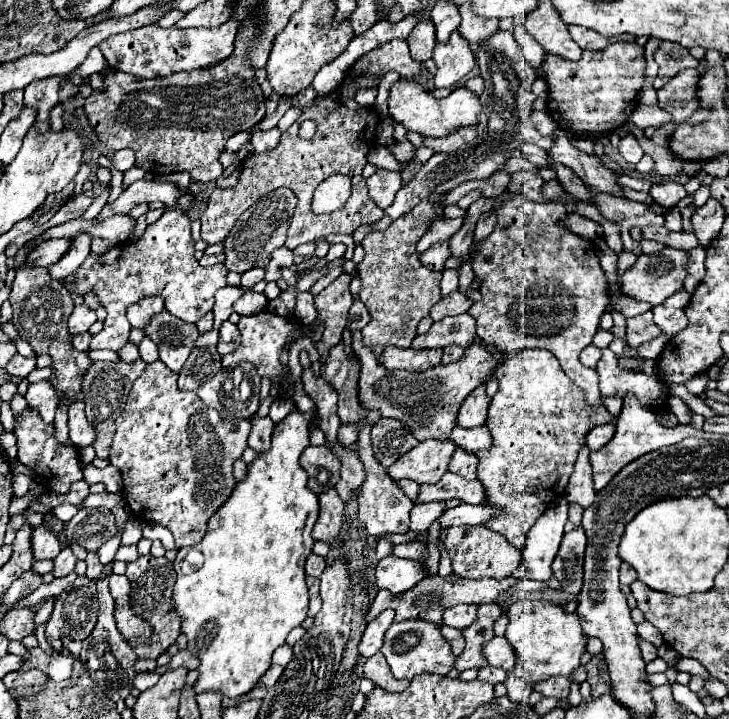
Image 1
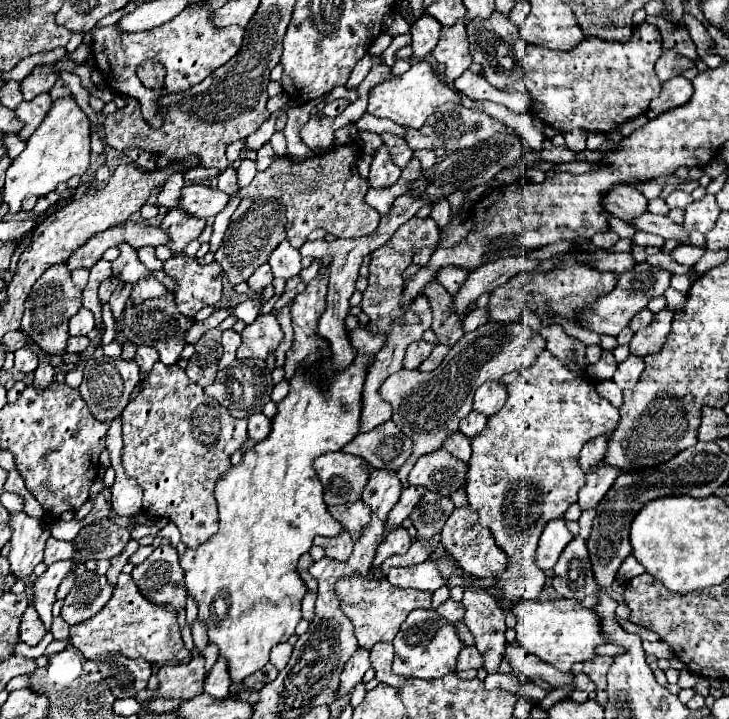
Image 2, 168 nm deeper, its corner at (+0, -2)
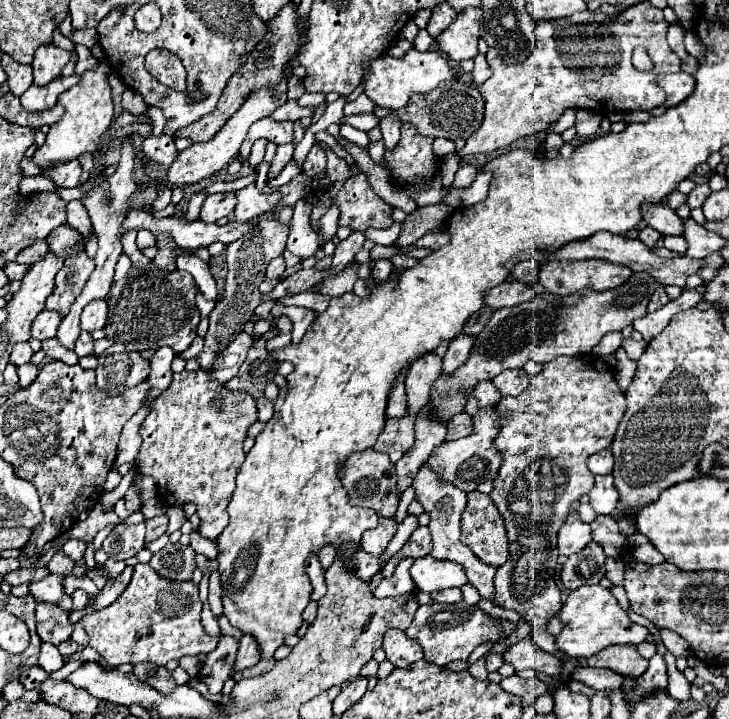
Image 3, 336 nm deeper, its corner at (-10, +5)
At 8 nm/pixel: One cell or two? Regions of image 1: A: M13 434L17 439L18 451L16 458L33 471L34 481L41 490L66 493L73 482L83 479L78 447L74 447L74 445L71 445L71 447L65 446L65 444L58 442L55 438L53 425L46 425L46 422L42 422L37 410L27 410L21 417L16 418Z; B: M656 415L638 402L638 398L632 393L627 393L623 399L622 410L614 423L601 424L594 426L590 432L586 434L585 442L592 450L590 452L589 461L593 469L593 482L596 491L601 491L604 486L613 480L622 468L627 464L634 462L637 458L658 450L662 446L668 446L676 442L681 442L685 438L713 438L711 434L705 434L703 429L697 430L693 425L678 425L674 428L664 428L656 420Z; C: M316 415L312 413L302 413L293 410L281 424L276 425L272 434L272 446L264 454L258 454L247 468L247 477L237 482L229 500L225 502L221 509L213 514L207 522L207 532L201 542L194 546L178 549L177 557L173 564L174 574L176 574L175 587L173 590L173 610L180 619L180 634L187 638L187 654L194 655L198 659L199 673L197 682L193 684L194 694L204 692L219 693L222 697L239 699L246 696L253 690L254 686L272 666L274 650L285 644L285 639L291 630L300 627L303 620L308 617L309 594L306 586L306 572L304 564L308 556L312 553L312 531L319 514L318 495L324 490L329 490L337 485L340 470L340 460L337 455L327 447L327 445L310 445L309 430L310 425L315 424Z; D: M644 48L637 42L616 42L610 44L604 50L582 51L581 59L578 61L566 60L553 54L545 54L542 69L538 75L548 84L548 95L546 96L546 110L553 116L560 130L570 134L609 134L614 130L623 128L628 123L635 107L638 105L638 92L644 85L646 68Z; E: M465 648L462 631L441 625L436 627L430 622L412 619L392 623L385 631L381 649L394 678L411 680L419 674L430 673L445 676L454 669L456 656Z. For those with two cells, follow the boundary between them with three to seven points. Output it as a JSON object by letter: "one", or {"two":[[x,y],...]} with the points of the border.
{"A":"one","B":{"two":[[614,423],[611,439],[605,445],[592,451]]},"C":{"two":[[309,444],[301,452],[299,464],[306,474],[306,485],[317,495]]},"D":"one","E":{"two":[[440,627],[439,631],[442,637],[448,643],[455,656]]}}

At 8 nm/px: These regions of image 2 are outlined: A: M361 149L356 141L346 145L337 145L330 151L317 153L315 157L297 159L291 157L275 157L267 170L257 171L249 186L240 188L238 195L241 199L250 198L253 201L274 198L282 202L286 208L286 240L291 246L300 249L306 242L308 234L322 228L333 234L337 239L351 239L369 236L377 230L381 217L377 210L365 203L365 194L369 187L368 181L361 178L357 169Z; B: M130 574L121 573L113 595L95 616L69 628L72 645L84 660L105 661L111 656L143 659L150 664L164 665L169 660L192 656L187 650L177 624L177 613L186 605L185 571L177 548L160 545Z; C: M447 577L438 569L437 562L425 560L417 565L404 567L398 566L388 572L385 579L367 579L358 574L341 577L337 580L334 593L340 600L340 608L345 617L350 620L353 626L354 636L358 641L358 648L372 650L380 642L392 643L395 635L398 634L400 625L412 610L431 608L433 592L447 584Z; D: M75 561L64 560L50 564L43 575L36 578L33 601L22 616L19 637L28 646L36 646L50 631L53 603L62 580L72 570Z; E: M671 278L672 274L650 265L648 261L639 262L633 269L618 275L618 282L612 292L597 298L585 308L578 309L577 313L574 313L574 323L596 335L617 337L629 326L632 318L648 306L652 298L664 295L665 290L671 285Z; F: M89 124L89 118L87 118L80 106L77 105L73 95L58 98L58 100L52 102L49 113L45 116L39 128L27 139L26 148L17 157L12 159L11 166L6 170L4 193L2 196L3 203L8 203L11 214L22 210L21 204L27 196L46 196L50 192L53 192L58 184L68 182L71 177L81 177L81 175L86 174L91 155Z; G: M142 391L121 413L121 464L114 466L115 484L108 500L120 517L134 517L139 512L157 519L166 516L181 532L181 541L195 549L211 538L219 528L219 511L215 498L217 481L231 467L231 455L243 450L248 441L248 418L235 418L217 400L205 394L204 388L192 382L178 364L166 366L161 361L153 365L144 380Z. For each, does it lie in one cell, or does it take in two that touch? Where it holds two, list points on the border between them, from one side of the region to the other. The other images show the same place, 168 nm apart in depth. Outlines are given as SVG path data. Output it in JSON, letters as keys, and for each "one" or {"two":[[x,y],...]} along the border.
{"A":"one","B":{"two":[[130,574],[138,589],[149,600],[176,610]]},"C":{"two":[[387,577],[386,579],[397,587],[432,592]]},"D":{"two":[[31,603],[43,625],[48,630]]},"E":"one","F":"one","G":{"two":[[122,464],[124,471],[142,488],[142,511]]}}

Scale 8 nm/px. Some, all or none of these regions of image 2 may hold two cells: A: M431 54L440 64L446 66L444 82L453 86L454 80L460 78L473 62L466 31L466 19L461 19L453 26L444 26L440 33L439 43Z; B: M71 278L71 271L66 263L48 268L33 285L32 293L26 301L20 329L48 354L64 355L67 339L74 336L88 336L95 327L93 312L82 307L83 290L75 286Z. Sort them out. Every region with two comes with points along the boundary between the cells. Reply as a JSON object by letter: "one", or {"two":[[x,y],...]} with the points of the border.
{"A":"one","B":{"two":[[82,307],[68,320],[67,333],[70,336]]}}

